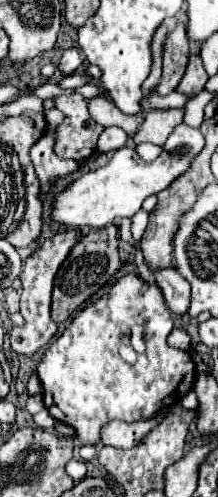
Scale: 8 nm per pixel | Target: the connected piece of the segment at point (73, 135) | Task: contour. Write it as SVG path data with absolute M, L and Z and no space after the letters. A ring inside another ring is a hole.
M68 94L68 96L56 96L56 108L64 114L64 120L54 128L54 136L56 136L56 144L54 144L54 152L60 154L60 158L64 160L84 160L90 158L96 152L96 142L98 136L102 134L104 126L96 124L90 114L88 114L88 100L82 94Z

